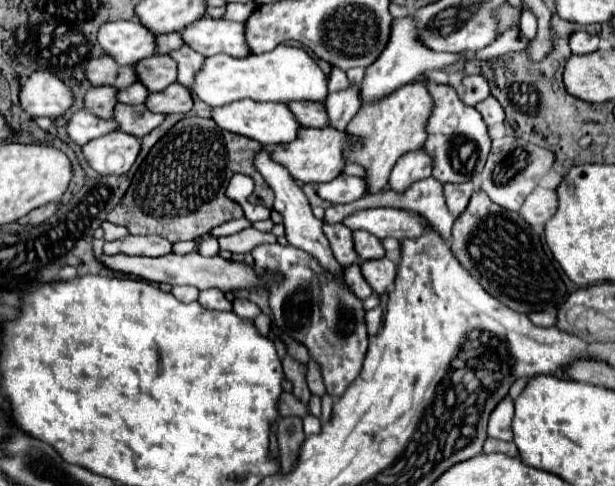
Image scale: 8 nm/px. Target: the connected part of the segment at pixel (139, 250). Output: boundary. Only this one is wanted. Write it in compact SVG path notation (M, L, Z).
M125 237L119 241L105 243L105 255L147 255L147 257L159 257L171 251L171 243L163 241L161 237Z

